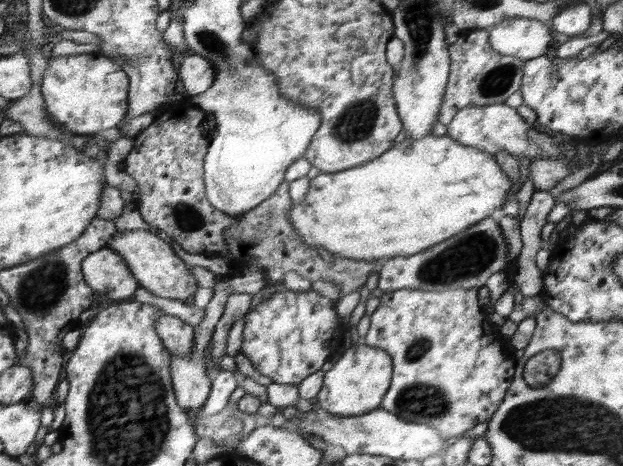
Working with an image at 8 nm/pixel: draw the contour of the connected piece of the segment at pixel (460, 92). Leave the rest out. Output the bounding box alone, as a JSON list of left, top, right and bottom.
[437,30,525,125]

